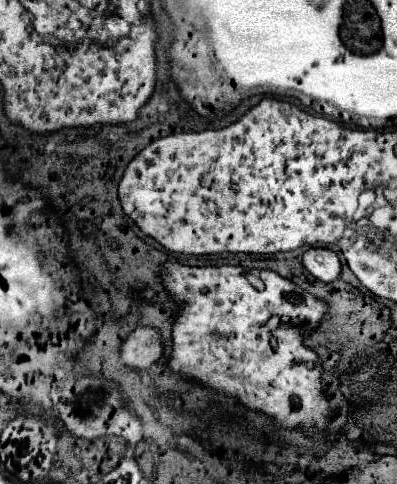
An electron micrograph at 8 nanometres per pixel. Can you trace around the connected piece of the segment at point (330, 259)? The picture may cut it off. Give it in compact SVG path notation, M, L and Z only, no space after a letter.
M314 246L302 254L302 264L322 282L332 282L340 274L340 260L334 250Z

